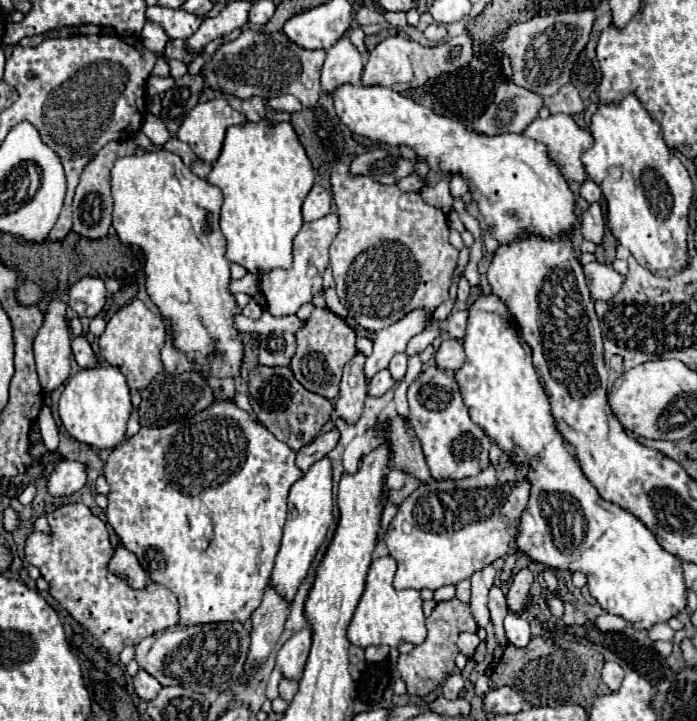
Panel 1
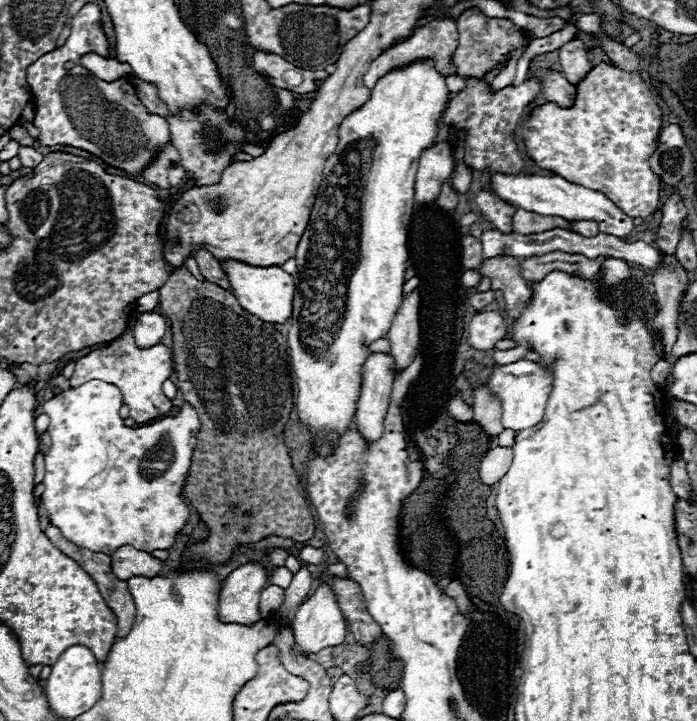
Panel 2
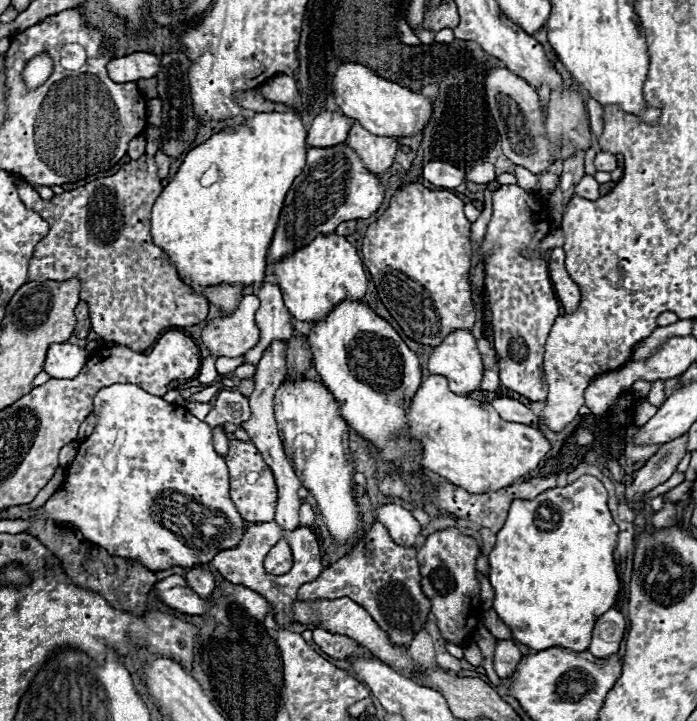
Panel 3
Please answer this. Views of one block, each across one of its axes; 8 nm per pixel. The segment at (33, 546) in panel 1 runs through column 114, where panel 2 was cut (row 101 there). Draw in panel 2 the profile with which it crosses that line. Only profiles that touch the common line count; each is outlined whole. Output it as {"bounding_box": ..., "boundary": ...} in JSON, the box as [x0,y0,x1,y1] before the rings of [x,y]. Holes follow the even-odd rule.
{"bounding_box":[522,62,662,218],"boundary":[[[606,62],[594,66],[576,86],[576,102],[572,108],[560,108],[552,102],[536,108],[524,122],[522,140],[526,154],[544,170],[552,170],[562,178],[606,194],[630,218],[646,218],[660,206],[660,178],[652,172],[648,158],[656,150],[656,140],[662,130],[662,112],[644,80],[634,72],[624,72]]]}

